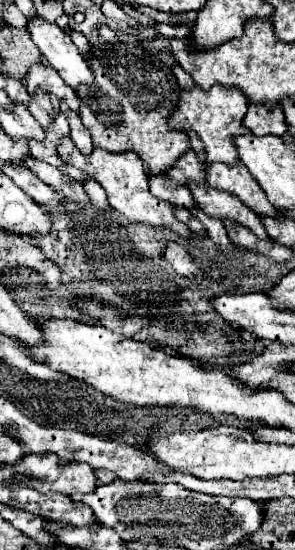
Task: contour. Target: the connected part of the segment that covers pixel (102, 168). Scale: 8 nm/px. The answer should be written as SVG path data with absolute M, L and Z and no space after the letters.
M70 138L62 140L62 144L58 146L58 154L60 154L64 164L70 164L70 166L82 170L84 174L88 174L90 178L94 178L106 190L110 206L114 210L122 212L130 222L146 224L150 228L170 228L174 232L186 234L186 226L176 220L172 206L168 206L168 202L164 202L164 200L154 198L148 192L148 180L150 178L148 178L148 174L144 170L144 164L140 162L140 158L136 158L136 154L132 154L132 152L128 152L128 154L108 154L106 150L94 148L92 156L84 158L80 154L80 150L76 150L76 146L74 146L74 142Z

